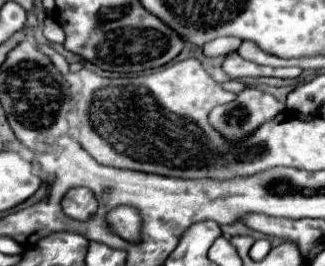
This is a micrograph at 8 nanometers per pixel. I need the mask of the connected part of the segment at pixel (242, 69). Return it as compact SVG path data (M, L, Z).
M231 53L223 59L223 71L227 73L229 79L243 79L243 77L281 77L281 79L295 79L303 71L301 69L275 69L275 67L265 67L251 63L239 53Z

